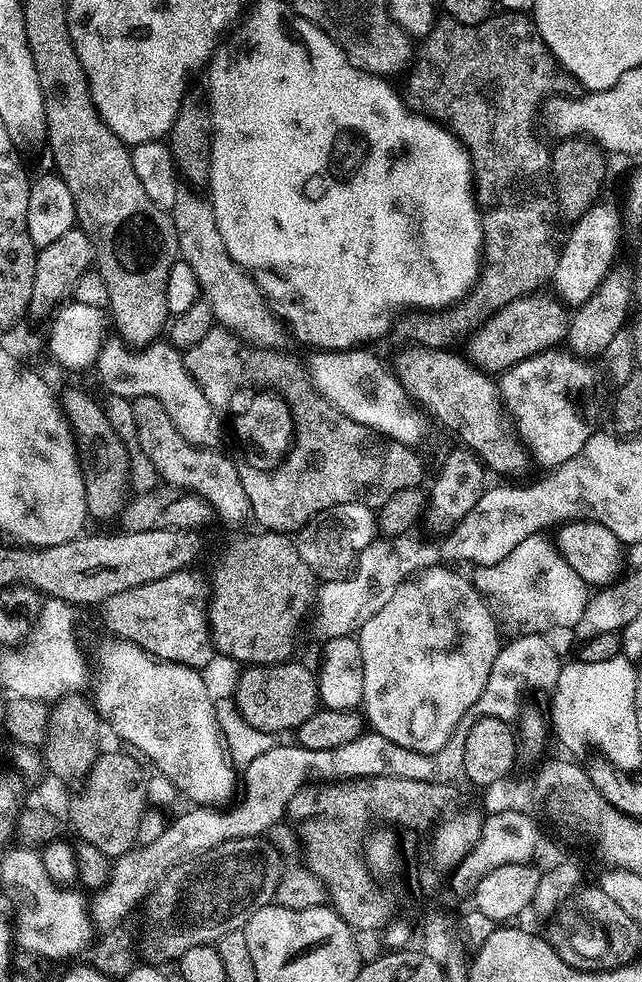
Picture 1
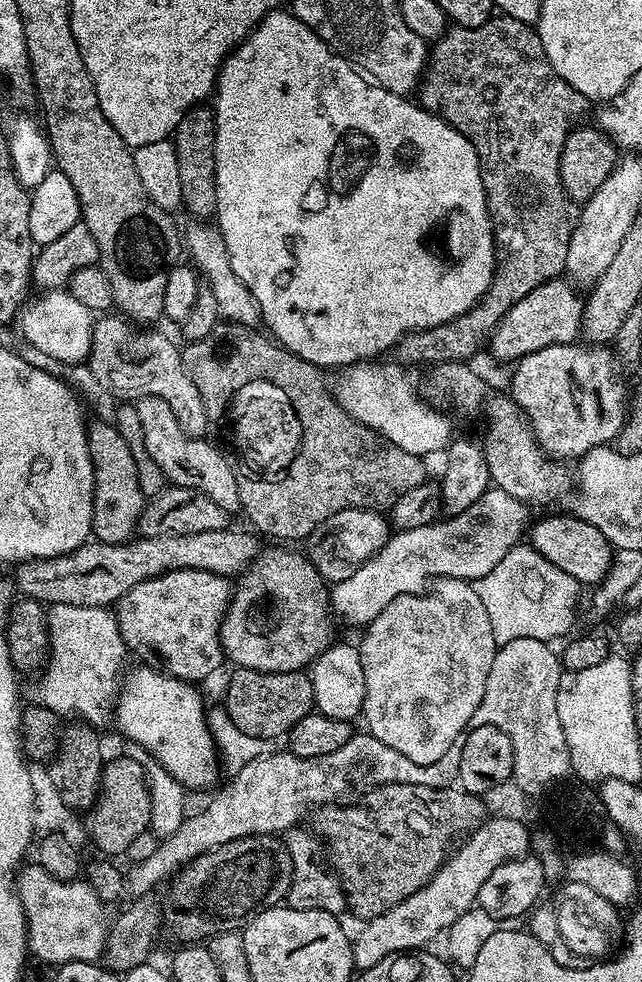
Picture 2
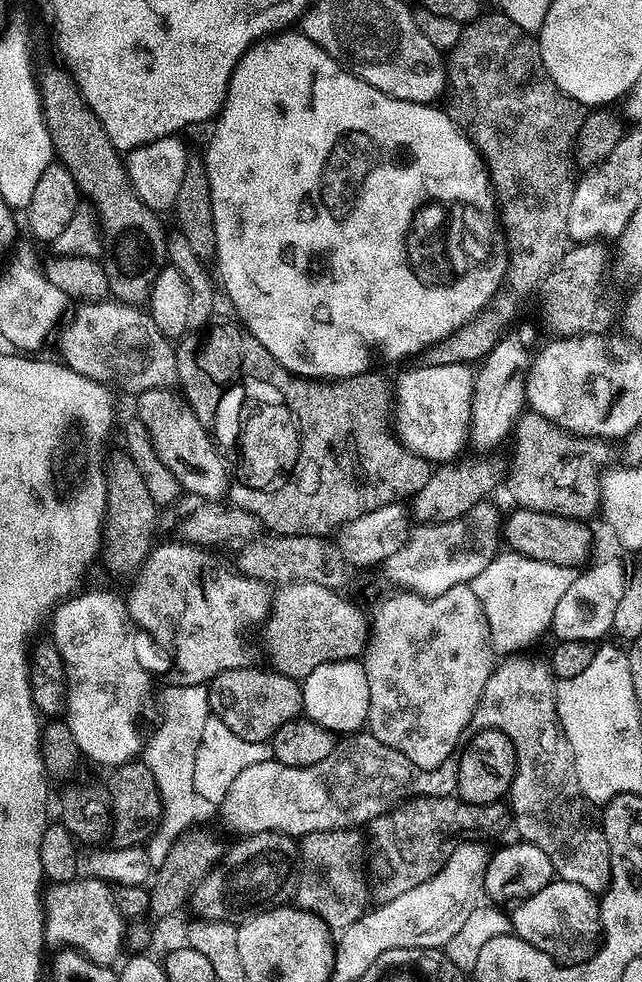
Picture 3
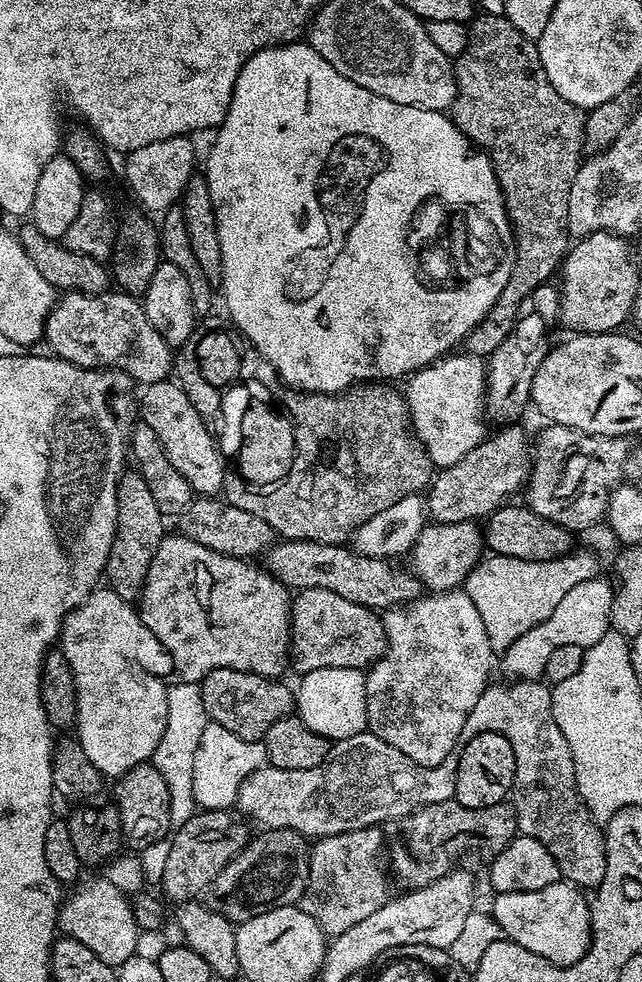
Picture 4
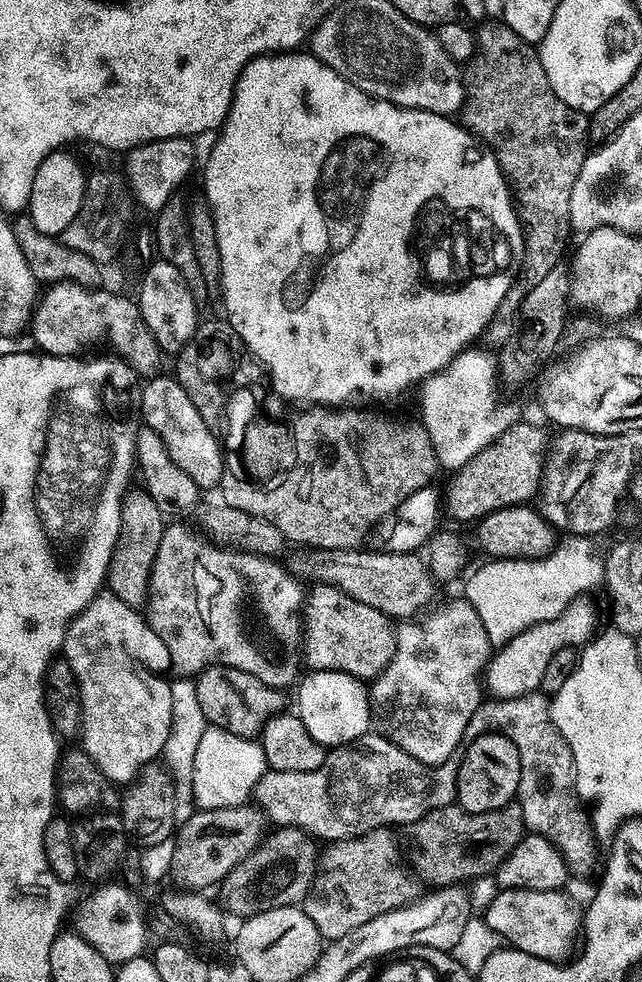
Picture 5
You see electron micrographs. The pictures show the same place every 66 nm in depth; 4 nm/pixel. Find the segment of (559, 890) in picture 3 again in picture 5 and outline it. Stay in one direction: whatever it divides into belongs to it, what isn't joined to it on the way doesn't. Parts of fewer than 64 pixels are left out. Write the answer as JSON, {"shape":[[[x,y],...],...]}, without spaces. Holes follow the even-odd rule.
{"shape":[[[505,888],[497,891],[497,896],[488,904],[488,909],[482,912],[482,919],[488,924],[493,937],[501,936],[505,945],[522,950],[531,956],[537,956],[543,960],[556,960],[572,944],[572,939],[577,939],[582,928],[582,916],[570,901],[564,897],[563,891],[539,892],[538,890],[526,890],[525,888]]]}

